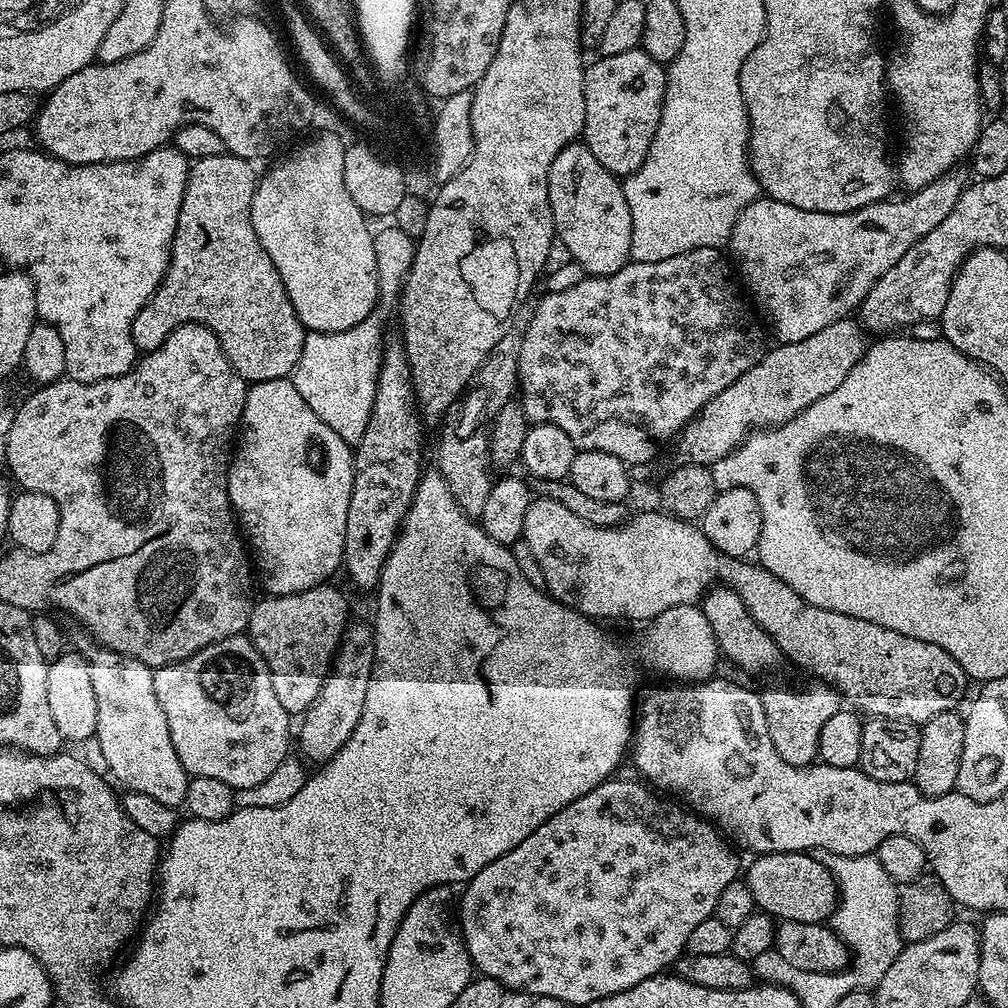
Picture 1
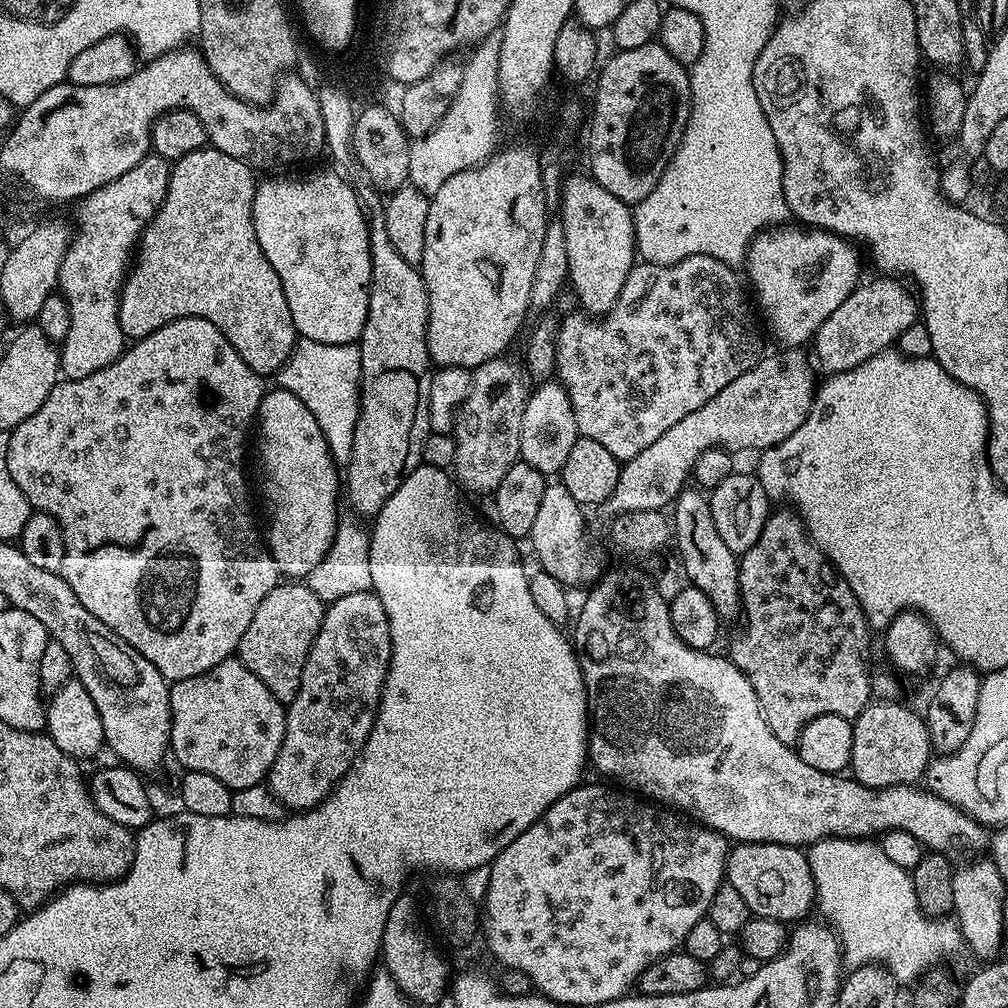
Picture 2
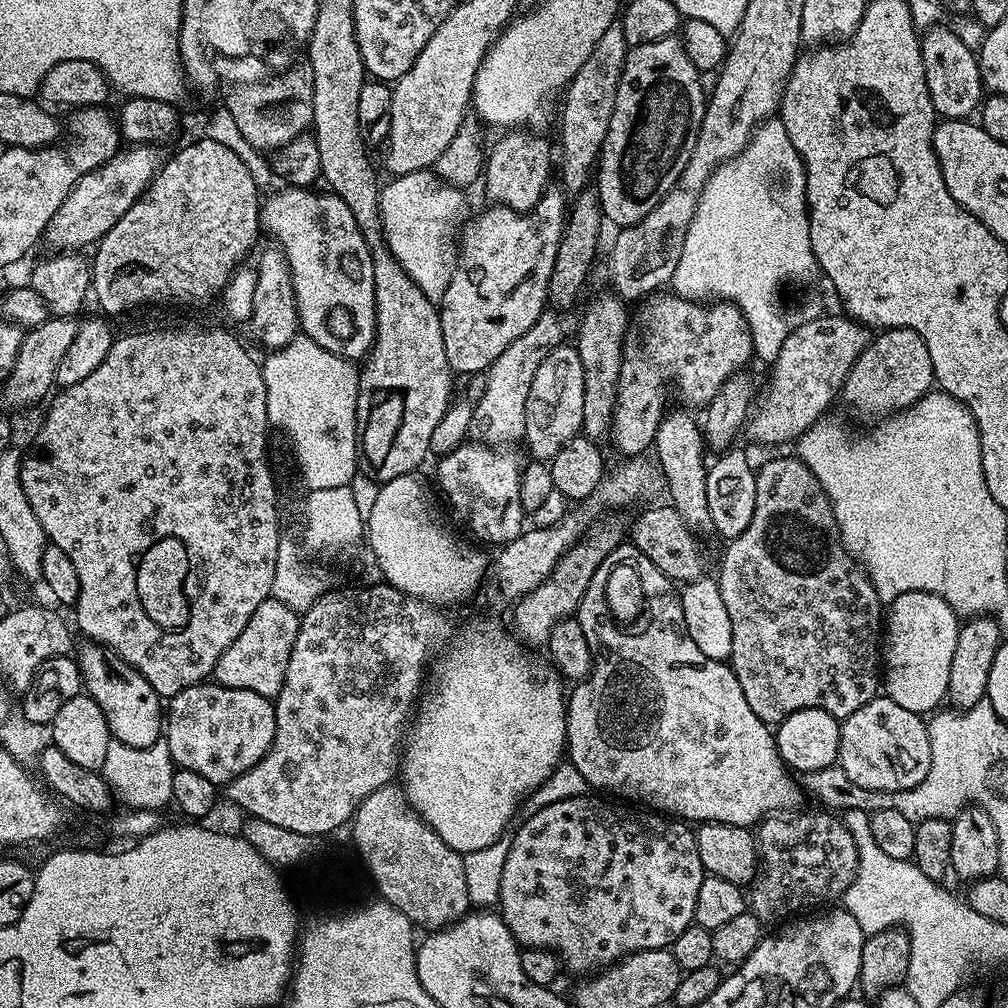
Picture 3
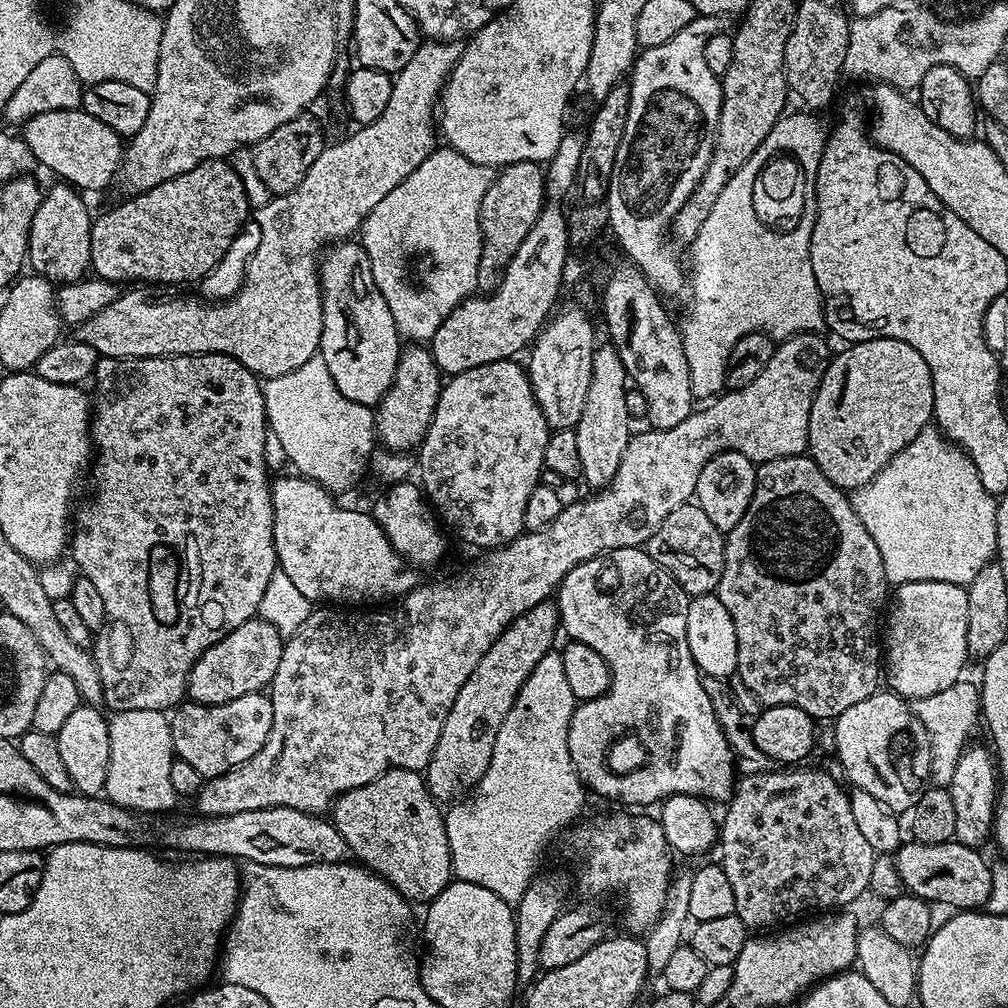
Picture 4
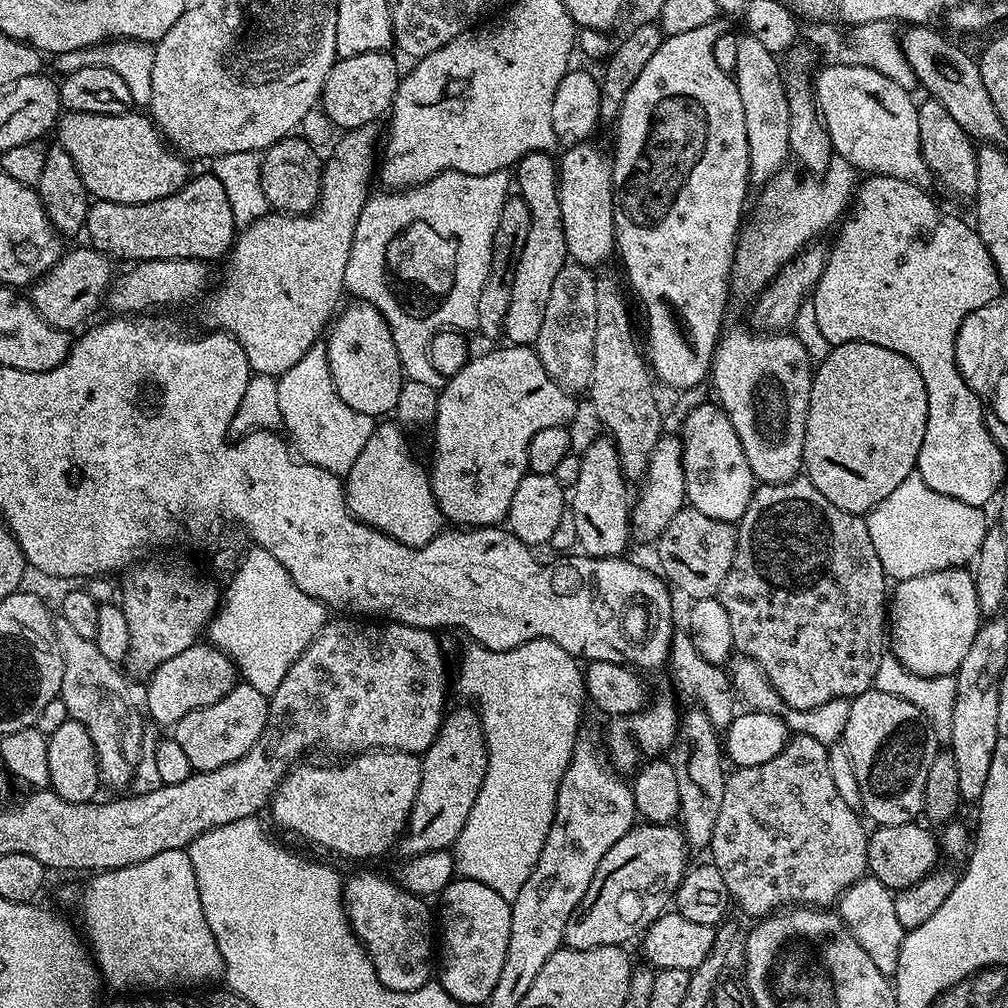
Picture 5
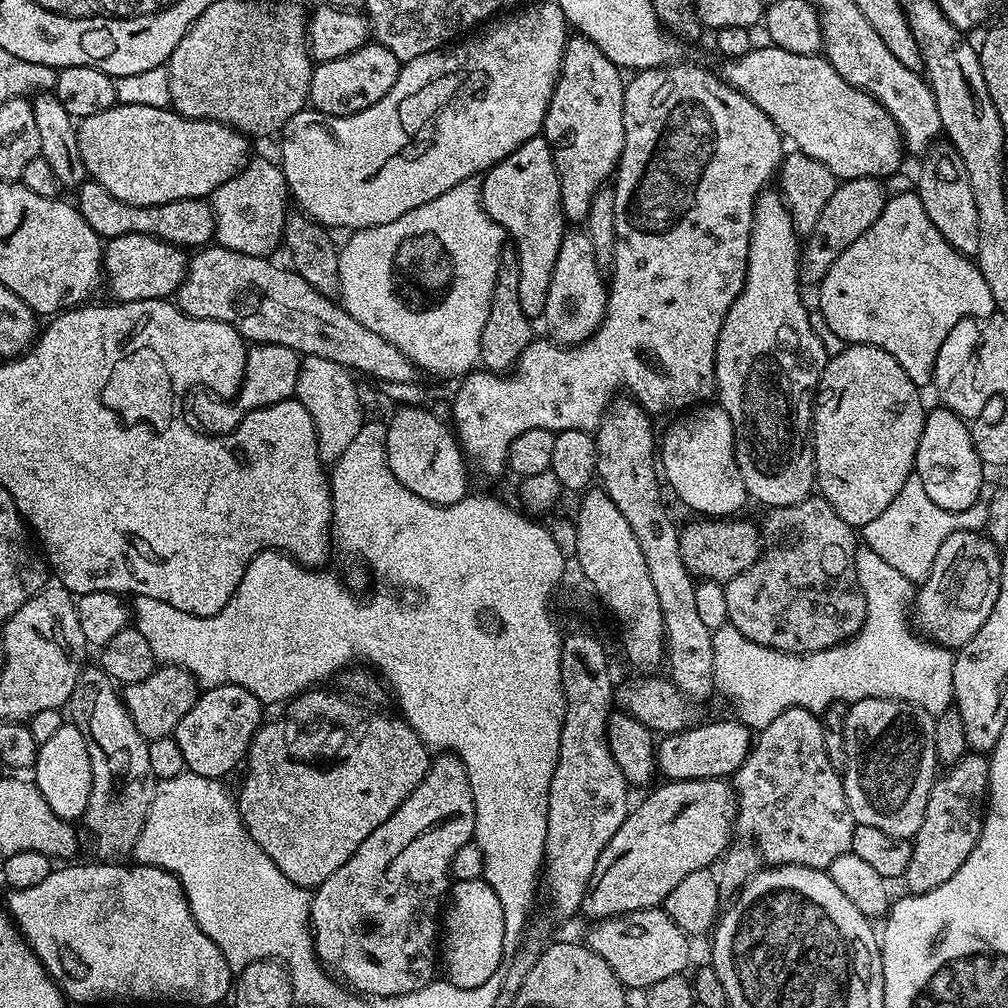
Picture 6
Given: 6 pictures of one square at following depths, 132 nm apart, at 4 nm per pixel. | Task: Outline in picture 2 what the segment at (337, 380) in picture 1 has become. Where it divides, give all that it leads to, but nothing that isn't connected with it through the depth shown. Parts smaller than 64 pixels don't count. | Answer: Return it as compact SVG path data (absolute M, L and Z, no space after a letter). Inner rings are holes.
M297 339L296 349L280 368L279 387L294 394L318 418L318 426L337 465L347 465L354 450L354 426L360 413L360 349L356 344L323 344Z

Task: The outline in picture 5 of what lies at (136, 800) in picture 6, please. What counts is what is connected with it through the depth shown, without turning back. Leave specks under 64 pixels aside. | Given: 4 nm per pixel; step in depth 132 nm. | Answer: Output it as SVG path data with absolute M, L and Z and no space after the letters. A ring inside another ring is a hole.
M62 618L53 619L52 625L58 638L58 650L62 650L62 670L64 671L58 699L66 702L69 717L82 726L86 726L90 734L90 742L94 742L96 760L100 764L101 785L105 789L124 787L127 789L131 785L136 765L140 760L141 748L146 735L145 721L142 716L142 721L140 721L140 716L136 713L131 698L128 697L128 684L124 681L123 674L116 669L119 667L110 658L100 653L96 641L82 638L82 634L78 634L78 630L74 630L74 626L70 626L70 622Z

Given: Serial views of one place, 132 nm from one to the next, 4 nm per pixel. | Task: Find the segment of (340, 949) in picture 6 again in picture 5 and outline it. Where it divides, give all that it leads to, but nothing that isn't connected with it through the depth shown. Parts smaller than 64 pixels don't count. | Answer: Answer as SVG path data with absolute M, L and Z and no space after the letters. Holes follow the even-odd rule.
M467 707L456 708L453 712L451 709L445 715L434 742L430 742L422 754L422 782L414 798L412 813L408 816L408 826L398 841L401 857L451 849L458 834L462 834L462 826L466 826L466 818L470 818L470 806L474 806L474 798L478 798L478 790L486 778L488 747L479 711L475 707ZM356 872L349 880L347 877L343 881L344 913L348 915L352 933L364 945L364 951L368 953L382 986L392 992L413 992L429 983L434 976L434 912L424 905L427 903L421 897L410 894L405 888L399 888L395 880L384 876L376 872Z

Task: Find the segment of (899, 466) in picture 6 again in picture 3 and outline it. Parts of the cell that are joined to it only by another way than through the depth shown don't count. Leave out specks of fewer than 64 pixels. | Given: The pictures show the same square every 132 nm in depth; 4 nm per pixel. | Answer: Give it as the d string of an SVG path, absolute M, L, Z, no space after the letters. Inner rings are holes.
M889 328L876 335L850 366L850 374L844 379L842 400L860 416L887 418L893 412L911 408L933 391L934 377L930 350L926 350L926 342L922 342L917 332L909 328Z

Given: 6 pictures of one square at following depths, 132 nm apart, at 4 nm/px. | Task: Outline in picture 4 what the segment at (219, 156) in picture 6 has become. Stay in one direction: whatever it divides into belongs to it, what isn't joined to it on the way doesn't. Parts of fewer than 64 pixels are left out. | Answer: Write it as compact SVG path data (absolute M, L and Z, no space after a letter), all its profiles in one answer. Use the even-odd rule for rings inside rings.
M83 107L50 110L46 114L34 114L22 125L22 135L30 154L34 154L37 165L49 168L61 181L67 182L77 190L84 188L104 188L111 180L117 179L124 162L125 141L106 122L98 122L94 114L86 114Z

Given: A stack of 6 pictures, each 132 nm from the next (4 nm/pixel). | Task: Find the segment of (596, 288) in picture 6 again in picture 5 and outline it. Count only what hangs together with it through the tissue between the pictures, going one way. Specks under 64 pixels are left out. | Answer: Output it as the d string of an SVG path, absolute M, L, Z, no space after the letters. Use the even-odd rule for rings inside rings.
M565 263L564 268L558 270L558 278L554 278L554 290L550 290L542 330L538 330L534 345L546 374L550 374L550 378L554 378L554 382L569 394L583 393L594 370L595 285L593 273L583 264Z

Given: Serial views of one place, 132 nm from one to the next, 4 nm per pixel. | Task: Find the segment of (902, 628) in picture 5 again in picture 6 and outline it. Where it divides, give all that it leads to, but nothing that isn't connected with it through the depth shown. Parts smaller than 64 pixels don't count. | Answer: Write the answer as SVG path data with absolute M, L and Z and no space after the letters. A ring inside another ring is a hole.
M961 530L952 532L942 542L938 550L938 558L934 558L934 566L930 574L919 585L914 596L914 624L927 639L940 644L949 650L959 650L978 629L986 622L990 610L994 607L994 598L998 598L998 578L1000 577L1001 549L992 539L980 530Z

